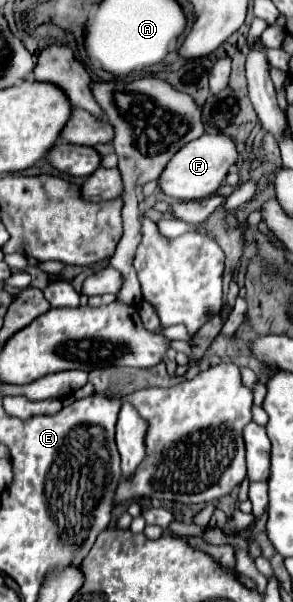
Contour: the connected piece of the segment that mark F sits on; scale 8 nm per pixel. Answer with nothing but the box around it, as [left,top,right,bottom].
[159,134,237,200]

